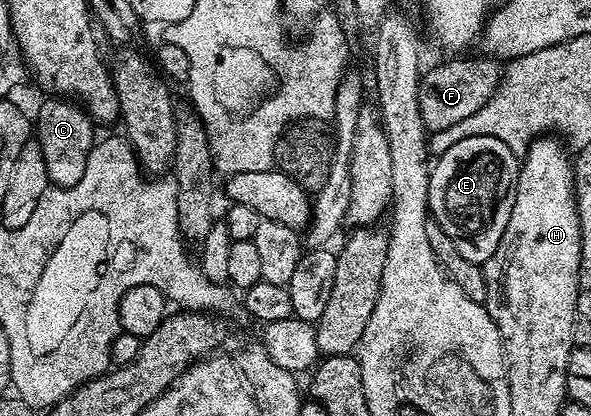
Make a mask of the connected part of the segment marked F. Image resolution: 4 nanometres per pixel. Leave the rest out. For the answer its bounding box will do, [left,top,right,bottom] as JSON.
[419,56,503,132]

